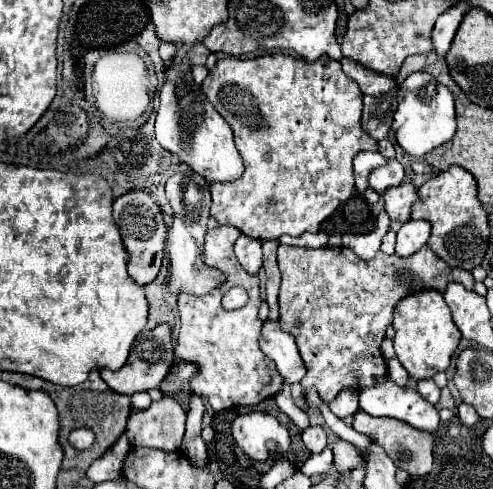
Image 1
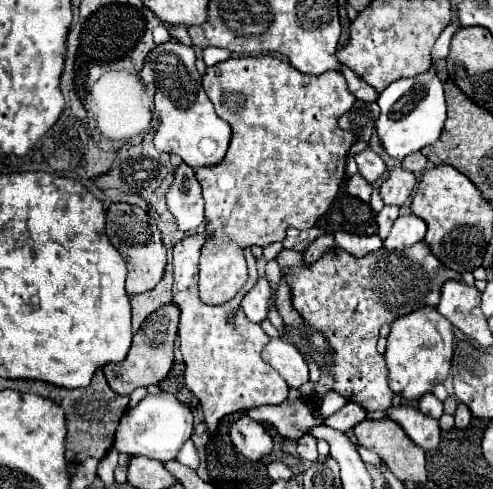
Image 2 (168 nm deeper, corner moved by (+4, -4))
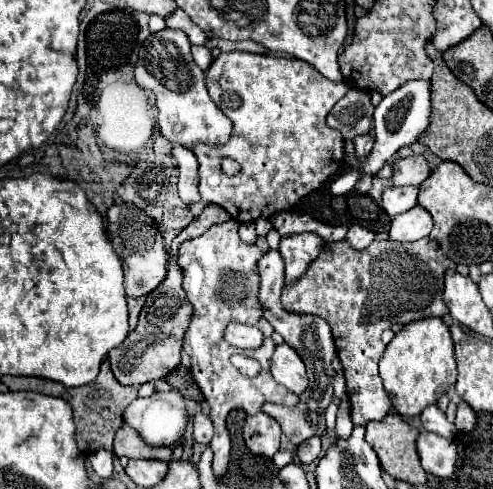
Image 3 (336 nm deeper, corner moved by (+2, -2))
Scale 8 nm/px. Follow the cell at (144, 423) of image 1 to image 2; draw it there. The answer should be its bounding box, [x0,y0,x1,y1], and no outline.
[113,393,193,463]

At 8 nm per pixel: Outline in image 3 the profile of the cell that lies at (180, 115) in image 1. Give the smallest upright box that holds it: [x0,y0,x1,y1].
[135,27,231,149]

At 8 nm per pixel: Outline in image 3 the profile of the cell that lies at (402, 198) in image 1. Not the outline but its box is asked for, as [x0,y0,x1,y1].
[393,155,431,185]

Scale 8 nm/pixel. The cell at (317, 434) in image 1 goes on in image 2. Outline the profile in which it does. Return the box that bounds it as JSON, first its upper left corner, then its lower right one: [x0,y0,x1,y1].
[297,435,317,461]

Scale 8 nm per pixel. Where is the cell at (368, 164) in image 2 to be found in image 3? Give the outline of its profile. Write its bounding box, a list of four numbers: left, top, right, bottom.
[353,135,373,157]

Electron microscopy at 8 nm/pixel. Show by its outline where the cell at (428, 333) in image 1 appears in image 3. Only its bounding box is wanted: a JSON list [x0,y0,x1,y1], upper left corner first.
[379,317,457,417]

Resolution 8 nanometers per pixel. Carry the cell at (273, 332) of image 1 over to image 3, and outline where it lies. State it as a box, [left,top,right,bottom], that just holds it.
[271,343,309,395]

